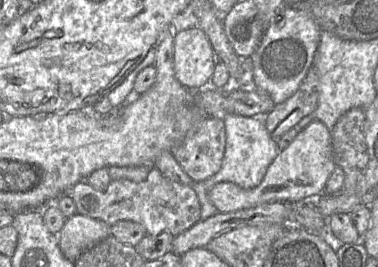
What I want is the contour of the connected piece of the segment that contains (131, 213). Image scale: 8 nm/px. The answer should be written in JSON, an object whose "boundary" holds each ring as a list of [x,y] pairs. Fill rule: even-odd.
{"boundary":[[[155,166],[141,182],[111,180],[105,190],[96,190],[83,180],[64,194],[72,197],[77,213],[81,215],[102,220],[110,226],[122,220],[137,222],[146,228],[147,235],[168,232],[176,237],[200,221],[201,217],[200,202],[193,186],[168,179]]]}

